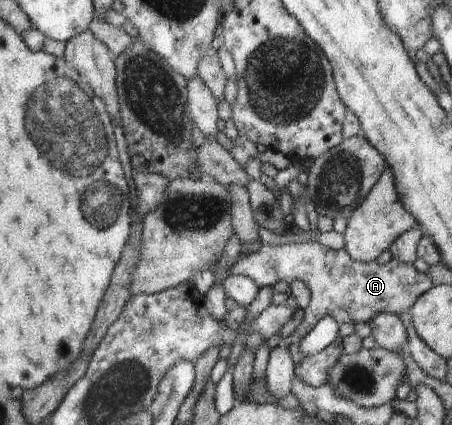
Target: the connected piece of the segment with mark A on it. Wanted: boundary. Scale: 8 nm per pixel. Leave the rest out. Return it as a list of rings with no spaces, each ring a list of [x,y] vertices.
[[[318,241],[282,246],[254,243],[252,248],[242,249],[233,267],[229,268],[230,275],[244,275],[260,289],[263,286],[273,287],[280,280],[286,284],[300,280],[310,289],[310,302],[305,308],[304,317],[283,343],[293,360],[295,376],[313,387],[321,387],[328,382],[331,370],[344,353],[336,352],[342,342],[342,338],[336,338],[334,344],[328,345],[316,356],[304,358],[300,354],[300,340],[316,326],[317,322],[324,317],[330,317],[340,325],[343,322],[369,323],[378,313],[392,313],[405,317],[406,310],[433,285],[429,274],[419,272],[412,263],[398,262],[394,258],[386,264],[378,263],[377,260],[363,263],[353,259],[344,249],[330,249]]]

